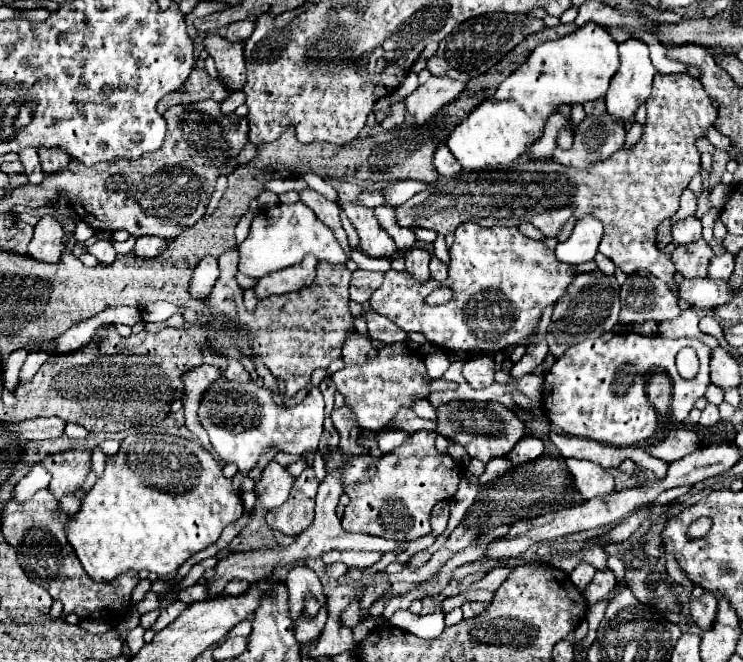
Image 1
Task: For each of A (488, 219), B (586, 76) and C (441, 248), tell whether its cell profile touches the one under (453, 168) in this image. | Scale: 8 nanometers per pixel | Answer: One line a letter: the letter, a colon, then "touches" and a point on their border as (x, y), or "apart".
A: touches (454, 176)
B: touches (453, 156)
C: apart

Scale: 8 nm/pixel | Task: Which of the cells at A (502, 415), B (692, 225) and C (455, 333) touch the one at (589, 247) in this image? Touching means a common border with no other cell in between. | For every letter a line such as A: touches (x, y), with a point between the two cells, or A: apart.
A: apart
B: apart
C: touches (561, 261)

